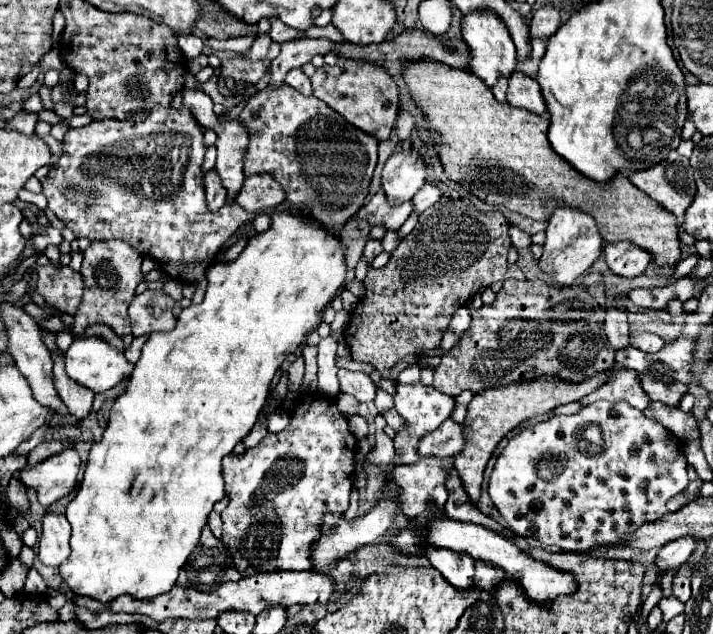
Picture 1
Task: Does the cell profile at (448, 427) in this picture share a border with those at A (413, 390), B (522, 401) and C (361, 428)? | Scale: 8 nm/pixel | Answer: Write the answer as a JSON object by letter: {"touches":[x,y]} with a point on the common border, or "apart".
{"A":{"touches":[424,434]},"B":{"touches":[464,441]},"C":"apart"}

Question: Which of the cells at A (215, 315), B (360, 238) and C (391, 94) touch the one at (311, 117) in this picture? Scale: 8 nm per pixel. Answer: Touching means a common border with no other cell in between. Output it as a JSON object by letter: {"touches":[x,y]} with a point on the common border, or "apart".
{"A":{"touches":[320,224]},"B":{"touches":[347,222]},"C":{"touches":[344,117]}}

